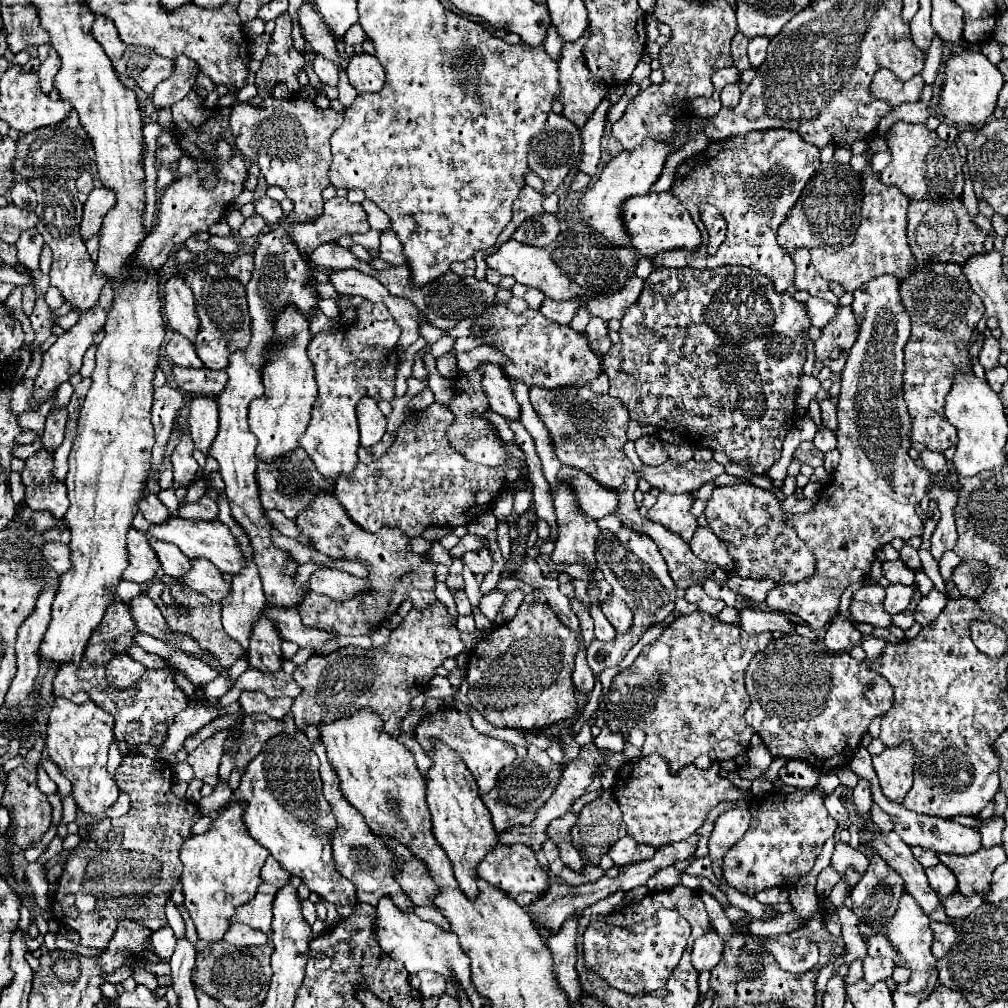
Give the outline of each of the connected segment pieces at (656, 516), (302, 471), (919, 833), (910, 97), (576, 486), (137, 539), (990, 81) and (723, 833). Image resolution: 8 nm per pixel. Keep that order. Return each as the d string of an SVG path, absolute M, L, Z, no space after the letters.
M661 492L657 496L657 504L647 512L647 518L679 534L683 542L689 542L693 532L697 530L697 518L689 514L693 502L695 498L691 494Z
M295 448L295 452L287 452L283 460L275 460L275 464L263 464L259 460L257 464L257 484L261 492L261 504L265 510L279 510L285 514L285 518L295 520L303 508L307 508L307 500L311 500L313 492L319 488L327 488L327 492L333 492L335 484L327 484L319 472L315 472L315 464L311 464L311 458L303 448Z
M873 782L871 786L871 796L873 800L891 816L893 824L895 824L895 832L903 838L903 842L907 842L909 846L921 846L921 848L931 848L933 852L947 852L947 854L961 854L961 856L969 856L975 854L981 844L979 844L979 832L975 832L975 828L965 828L953 820L941 820L935 816L927 816L927 814L917 814L907 810L905 806L893 804L889 802L881 788L877 788L877 782Z
M881 68L875 72L871 82L871 96L885 100L891 106L899 106L903 102L917 102L923 90L923 78L913 76L911 80L899 80L891 70Z
M563 466L557 476L559 476L561 484L571 486L571 490L575 492L579 510L583 514L591 516L593 520L603 518L617 508L617 500L619 500L617 492L611 492L611 490L595 484L595 480L589 476L583 476L581 470Z
M135 528L129 530L127 552L129 552L129 566L123 570L123 580L131 580L137 584L153 580L153 576L159 568L159 560L143 532L139 532Z
M963 50L959 54L951 54L945 62L945 76L941 86L941 114L951 124L975 126L993 116L997 106L997 96L1003 88L1003 76L995 64L991 64L981 52Z
M735 808L715 820L715 830L709 838L709 858L717 878L721 878L721 862L727 848L733 848L743 838L749 828L749 818L751 814L747 808Z

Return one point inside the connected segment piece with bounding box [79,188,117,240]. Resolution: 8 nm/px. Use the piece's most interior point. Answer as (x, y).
(100, 200)

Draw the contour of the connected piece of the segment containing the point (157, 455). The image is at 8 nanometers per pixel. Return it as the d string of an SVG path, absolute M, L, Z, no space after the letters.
M169 384L154 389L151 408L151 422L155 429L155 446L153 446L153 458L151 458L153 466L159 466L163 462L173 420L183 404L185 404L185 396L175 388L171 388Z

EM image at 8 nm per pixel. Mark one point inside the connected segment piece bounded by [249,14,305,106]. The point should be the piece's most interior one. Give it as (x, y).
(281, 66)

